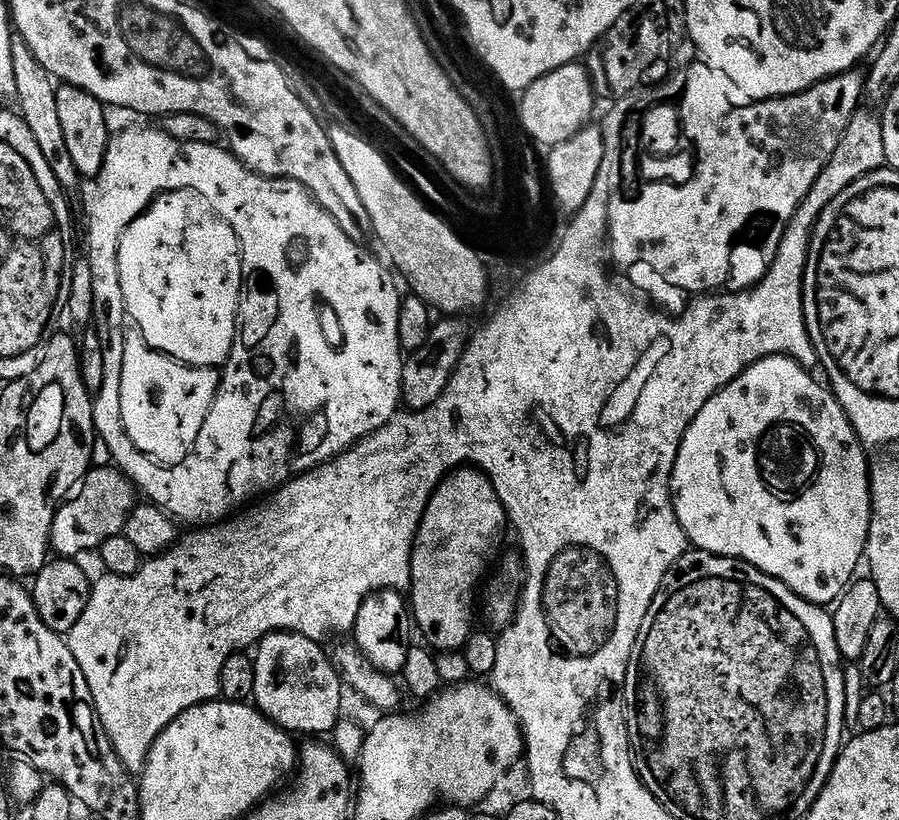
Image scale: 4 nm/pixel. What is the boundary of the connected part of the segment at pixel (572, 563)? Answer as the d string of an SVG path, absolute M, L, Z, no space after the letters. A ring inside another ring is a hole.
M570 550L570 554L564 554L556 566L552 568L550 582L542 582L544 586L544 612L550 616L550 620L560 626L544 626L544 638L539 638L546 644L546 658L558 658L566 650L576 652L580 656L596 658L602 650L608 646L598 646L590 640L604 640L608 630L618 630L622 624L612 624L612 620L620 620L622 612L612 612L612 580L608 572L604 570L602 560L594 558L588 552ZM602 566L602 576L598 574ZM602 626L602 632L596 632Z

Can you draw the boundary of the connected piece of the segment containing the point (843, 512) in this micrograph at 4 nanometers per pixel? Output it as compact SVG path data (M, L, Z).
M768 356L749 366L722 391L715 392L690 422L682 438L672 467L670 499L682 530L688 538L694 538L693 549L714 550L714 556L728 556L747 565L756 562L757 573L773 576L806 603L832 606L853 583L852 575L865 559L872 521L872 489L860 492L866 494L864 510L860 510L858 502L850 500L850 504L846 502L842 508L834 506L834 512L828 512L826 504L814 502L816 496L812 492L804 494L804 498L782 494L782 470L790 470L790 454L810 454L812 450L812 456L818 456L818 448L822 448L826 462L832 464L832 458L838 454L832 446L842 446L838 436L848 436L850 444L861 444L843 405L808 371L791 357Z

